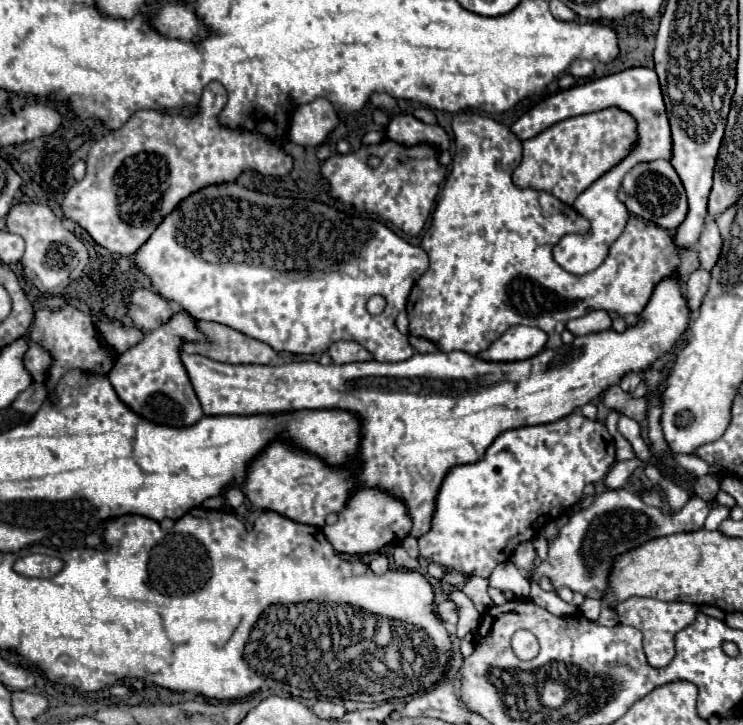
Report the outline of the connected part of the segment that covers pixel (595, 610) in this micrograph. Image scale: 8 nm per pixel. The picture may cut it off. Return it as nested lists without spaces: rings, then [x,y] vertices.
[[[586,598],[585,601],[579,606],[578,610],[581,615],[590,621],[596,621],[602,609],[602,601],[592,598]]]

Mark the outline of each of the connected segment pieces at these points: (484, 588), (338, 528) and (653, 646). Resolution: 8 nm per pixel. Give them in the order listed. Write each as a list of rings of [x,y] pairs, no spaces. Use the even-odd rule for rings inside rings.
[[[470,577],[462,589],[476,605],[480,603],[490,603],[488,599],[488,581],[482,577]]]
[[[364,487],[350,497],[346,509],[338,515],[338,521],[334,525],[326,525],[322,531],[336,553],[364,555],[380,551],[384,545],[400,545],[400,541],[410,533],[410,527],[412,519],[408,519],[406,507],[400,499],[388,495],[386,491]]]
[[[630,597],[626,601],[620,601],[612,607],[618,613],[620,623],[632,625],[642,631],[646,641],[646,657],[652,667],[666,667],[674,657],[674,637],[684,627],[692,625],[700,607],[690,603],[664,603],[658,599],[646,599],[646,597]]]

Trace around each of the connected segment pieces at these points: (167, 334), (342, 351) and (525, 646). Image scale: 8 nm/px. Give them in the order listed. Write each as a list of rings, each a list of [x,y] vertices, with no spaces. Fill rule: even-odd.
[[[178,311],[168,323],[146,333],[146,337],[138,345],[118,355],[112,371],[108,373],[108,379],[120,401],[150,423],[168,427],[190,427],[204,417],[200,401],[180,361],[180,347],[184,339],[204,341],[204,335],[198,331],[194,319],[186,311]]]
[[[336,341],[328,347],[328,355],[334,357],[332,361],[342,365],[342,363],[352,363],[352,361],[370,361],[372,355],[360,347],[356,341]]]
[[[520,629],[512,637],[512,649],[514,649],[516,657],[522,661],[534,659],[538,655],[538,639],[530,631]]]

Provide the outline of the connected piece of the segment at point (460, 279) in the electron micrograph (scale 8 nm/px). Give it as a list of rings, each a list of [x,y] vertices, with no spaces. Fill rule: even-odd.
[[[462,112],[454,117],[452,129],[456,143],[452,169],[442,187],[432,223],[420,243],[430,257],[430,265],[428,271],[418,279],[418,289],[414,285],[408,299],[410,335],[432,341],[440,351],[480,353],[486,351],[508,327],[530,325],[546,331],[548,337],[552,337],[552,347],[560,347],[560,335],[570,319],[586,315],[592,309],[602,309],[616,313],[626,321],[628,327],[632,327],[640,321],[642,309],[662,279],[674,275],[684,287],[688,275],[700,267],[694,249],[676,247],[666,229],[630,215],[622,235],[612,243],[598,269],[584,275],[564,271],[554,261],[552,249],[564,235],[588,233],[588,219],[578,215],[574,207],[562,203],[550,193],[518,189],[512,183],[512,171],[518,167],[522,157],[522,143],[506,125],[500,125],[498,121],[492,121],[489,116],[477,112]]]

